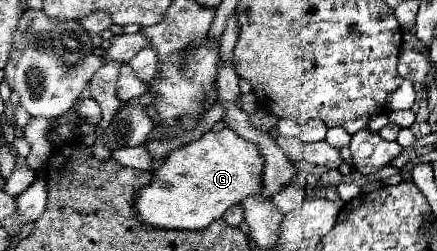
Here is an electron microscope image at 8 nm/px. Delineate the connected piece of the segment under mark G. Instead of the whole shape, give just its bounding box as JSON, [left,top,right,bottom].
[134,128,262,230]

